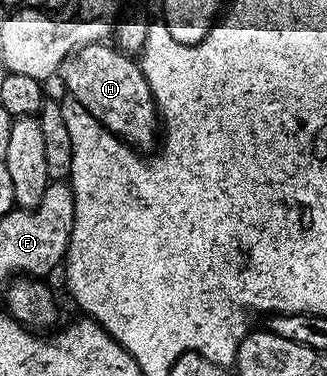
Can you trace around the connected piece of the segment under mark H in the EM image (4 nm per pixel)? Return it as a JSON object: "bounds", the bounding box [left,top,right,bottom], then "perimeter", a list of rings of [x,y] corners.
{"bounds":[56,43,160,151],"perimeter":[[[110,43],[86,45],[67,55],[58,68],[56,77],[57,80],[62,80],[65,92],[76,98],[84,111],[91,113],[121,141],[133,145],[139,151],[155,148],[160,137],[158,106],[154,103],[154,96],[141,64],[131,54],[122,52]]]}

